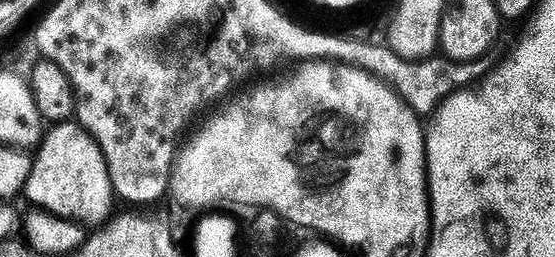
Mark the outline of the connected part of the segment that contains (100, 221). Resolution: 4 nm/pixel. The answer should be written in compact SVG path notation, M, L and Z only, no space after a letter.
M57 123L44 134L41 154L36 154L24 196L34 201L38 210L63 217L67 221L101 227L114 216L115 194L107 159L97 140L77 123Z

